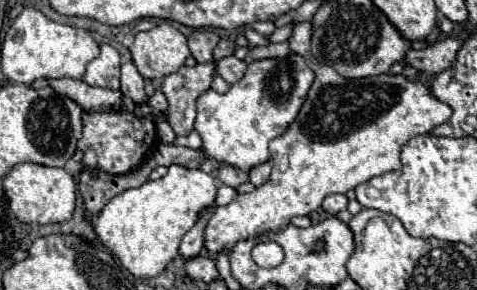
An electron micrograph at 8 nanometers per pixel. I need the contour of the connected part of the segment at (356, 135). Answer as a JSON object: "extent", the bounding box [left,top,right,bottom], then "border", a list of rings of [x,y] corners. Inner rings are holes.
{"extent":[204,22,452,254],"border":[[[300,22],[300,26],[294,28],[290,38],[292,50],[306,58],[308,66],[316,72],[316,80],[294,124],[282,136],[270,142],[270,154],[274,164],[272,180],[258,186],[250,194],[238,194],[228,206],[216,208],[216,214],[210,218],[208,230],[204,236],[204,244],[210,254],[232,250],[232,246],[240,238],[254,238],[266,230],[280,230],[288,226],[290,218],[308,216],[310,212],[314,212],[326,196],[346,194],[348,190],[356,188],[358,184],[374,176],[398,170],[402,166],[400,164],[402,146],[418,134],[428,134],[432,128],[436,128],[438,124],[444,124],[452,116],[452,108],[440,102],[432,94],[430,84],[426,84],[422,78],[410,80],[404,74],[378,74],[378,76],[368,76],[360,80],[348,80],[340,76],[336,70],[332,70],[332,66],[320,64],[310,54],[310,34],[312,34],[310,22]]]}

